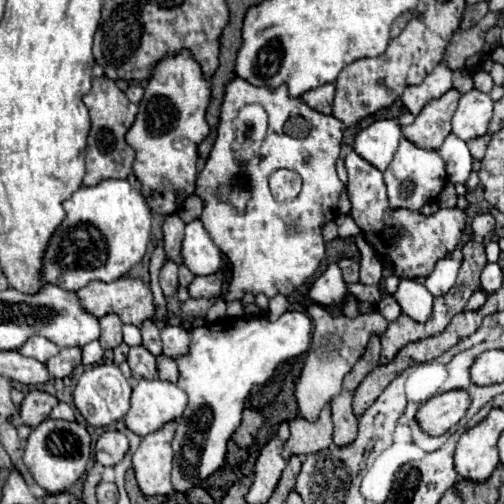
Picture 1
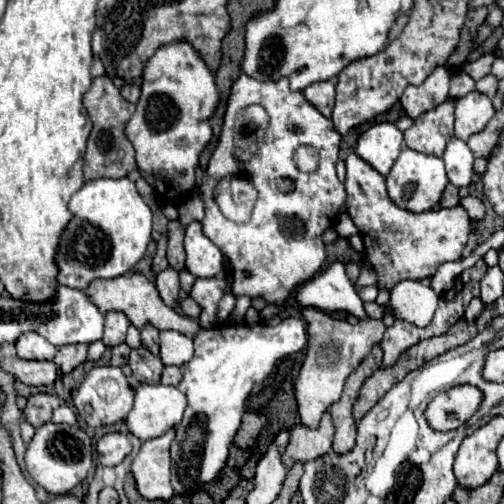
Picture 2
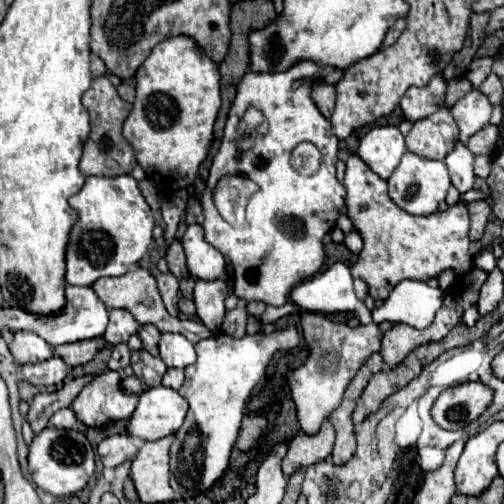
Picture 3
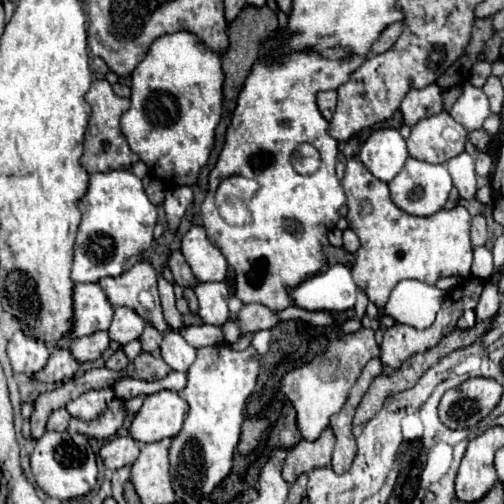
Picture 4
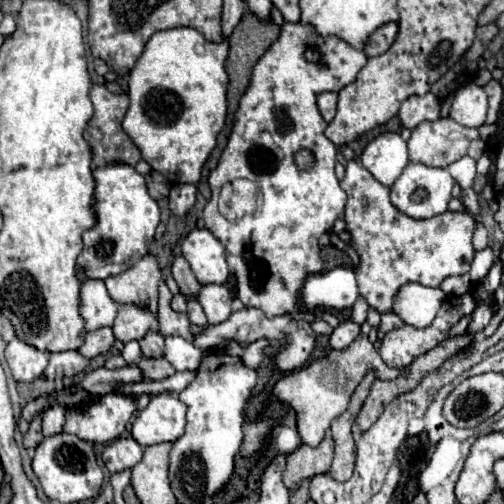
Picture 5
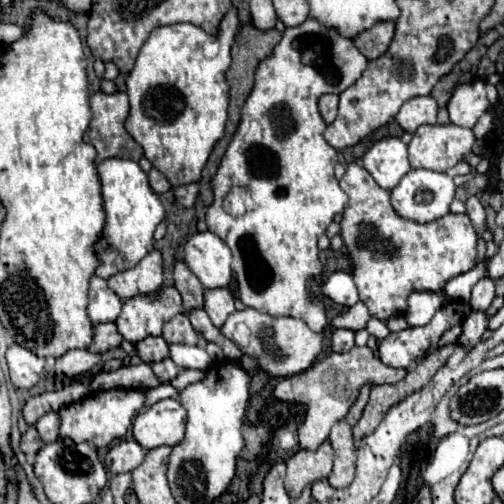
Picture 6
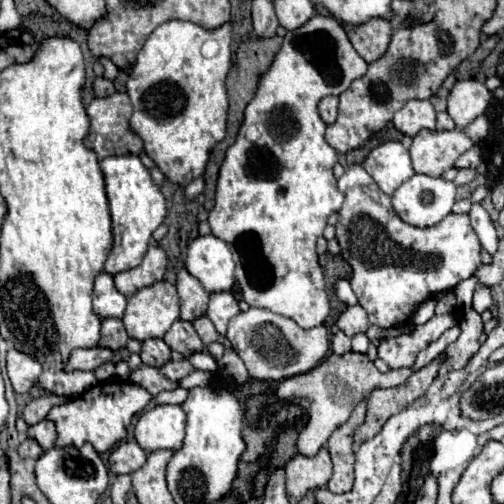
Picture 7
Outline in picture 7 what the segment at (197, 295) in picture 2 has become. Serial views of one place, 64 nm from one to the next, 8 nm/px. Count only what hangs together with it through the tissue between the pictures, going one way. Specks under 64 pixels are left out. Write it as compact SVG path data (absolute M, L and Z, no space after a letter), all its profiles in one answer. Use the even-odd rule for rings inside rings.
M214 292L214 294L210 294L210 304L208 304L206 316L212 320L212 324L216 326L216 332L220 336L226 336L228 322L236 314L240 314L238 300L230 292Z

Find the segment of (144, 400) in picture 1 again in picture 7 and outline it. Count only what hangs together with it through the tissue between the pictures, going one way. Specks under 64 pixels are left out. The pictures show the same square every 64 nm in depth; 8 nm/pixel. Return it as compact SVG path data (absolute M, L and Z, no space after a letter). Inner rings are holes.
M154 406L140 414L136 422L136 442L150 454L156 450L176 450L184 442L186 416L180 406Z

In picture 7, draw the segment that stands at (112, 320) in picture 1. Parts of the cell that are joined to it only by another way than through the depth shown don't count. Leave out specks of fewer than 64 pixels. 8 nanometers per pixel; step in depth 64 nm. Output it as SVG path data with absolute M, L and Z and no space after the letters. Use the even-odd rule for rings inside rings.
M142 288L130 296L122 322L128 336L144 342L148 338L164 338L168 328L174 324L172 312L176 312L176 300L144 300Z

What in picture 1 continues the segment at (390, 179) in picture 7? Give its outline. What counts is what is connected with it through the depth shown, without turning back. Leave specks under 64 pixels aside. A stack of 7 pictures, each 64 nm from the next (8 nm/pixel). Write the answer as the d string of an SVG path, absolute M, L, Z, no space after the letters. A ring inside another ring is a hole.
M376 120L368 128L360 130L354 140L354 152L380 172L388 168L396 154L396 144L402 140L402 130L396 120Z

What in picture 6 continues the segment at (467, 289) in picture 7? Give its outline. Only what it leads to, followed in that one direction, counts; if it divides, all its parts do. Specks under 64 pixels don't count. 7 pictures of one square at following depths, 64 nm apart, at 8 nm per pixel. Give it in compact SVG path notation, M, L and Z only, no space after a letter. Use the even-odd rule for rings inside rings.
M480 262L478 266L474 266L470 272L466 272L464 276L458 276L458 278L454 278L454 280L450 280L448 284L446 284L446 288L444 288L444 292L448 294L448 296L452 296L454 300L464 300L464 304L468 304L470 302L470 292L472 292L472 288L474 288L474 284L480 280L480 278L484 278L484 262Z

